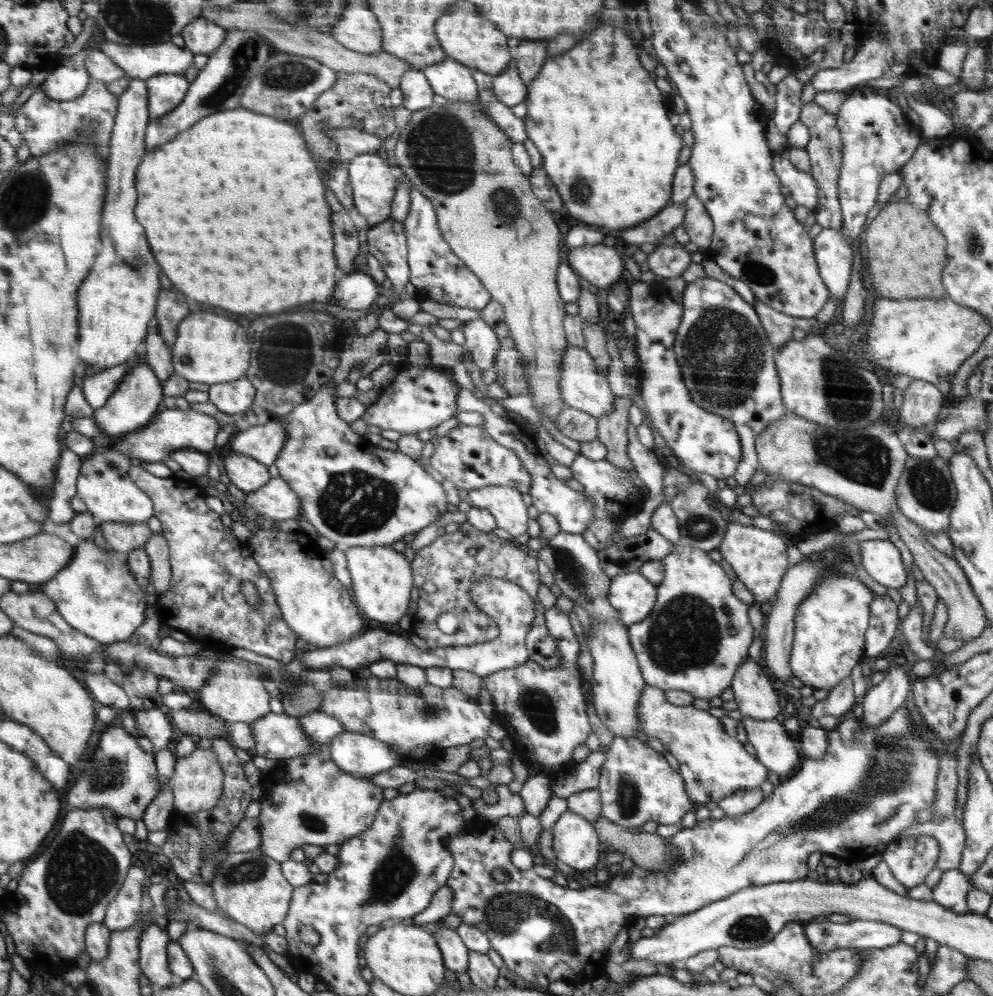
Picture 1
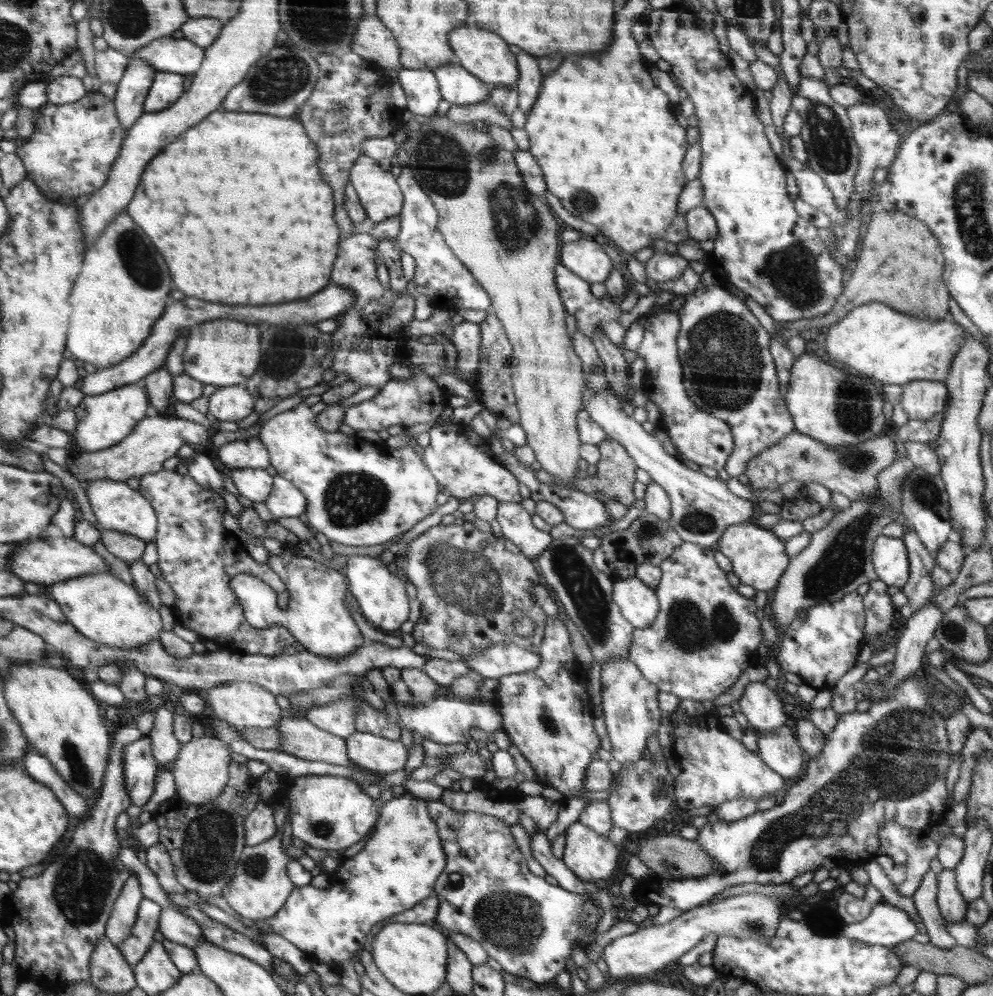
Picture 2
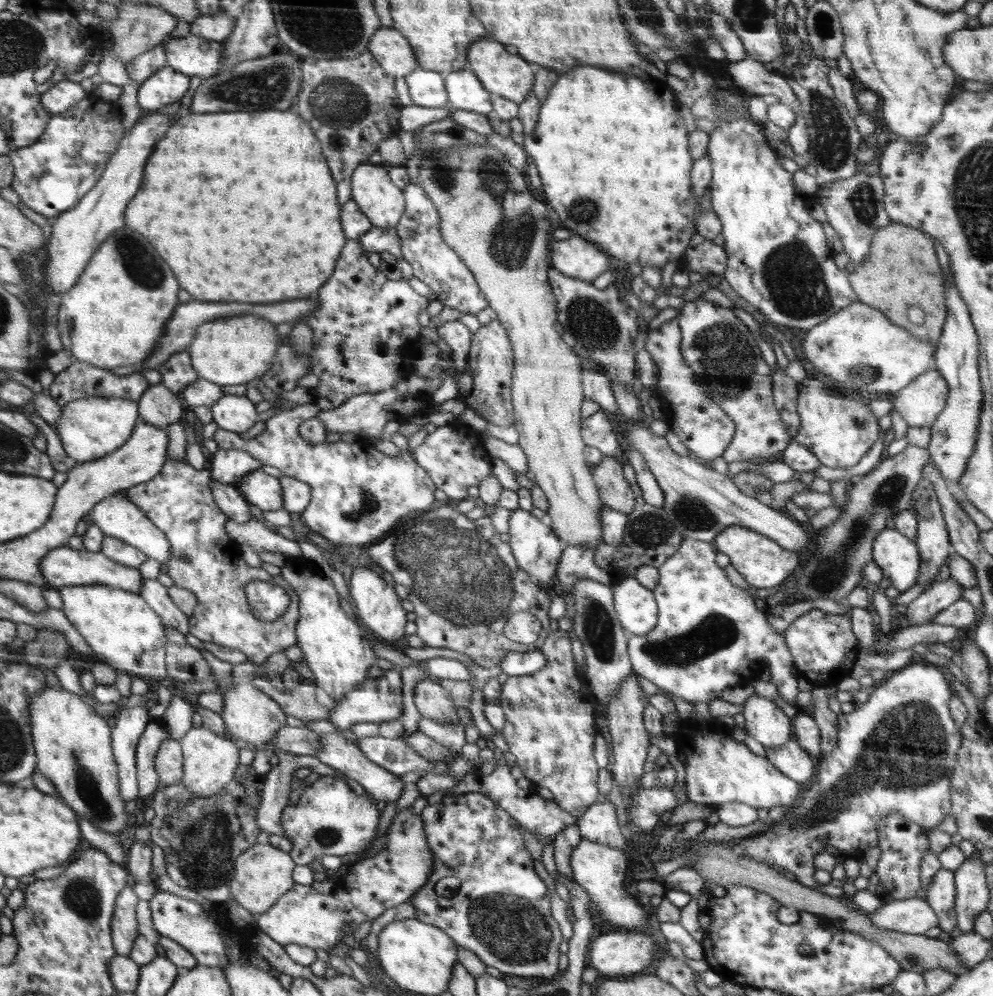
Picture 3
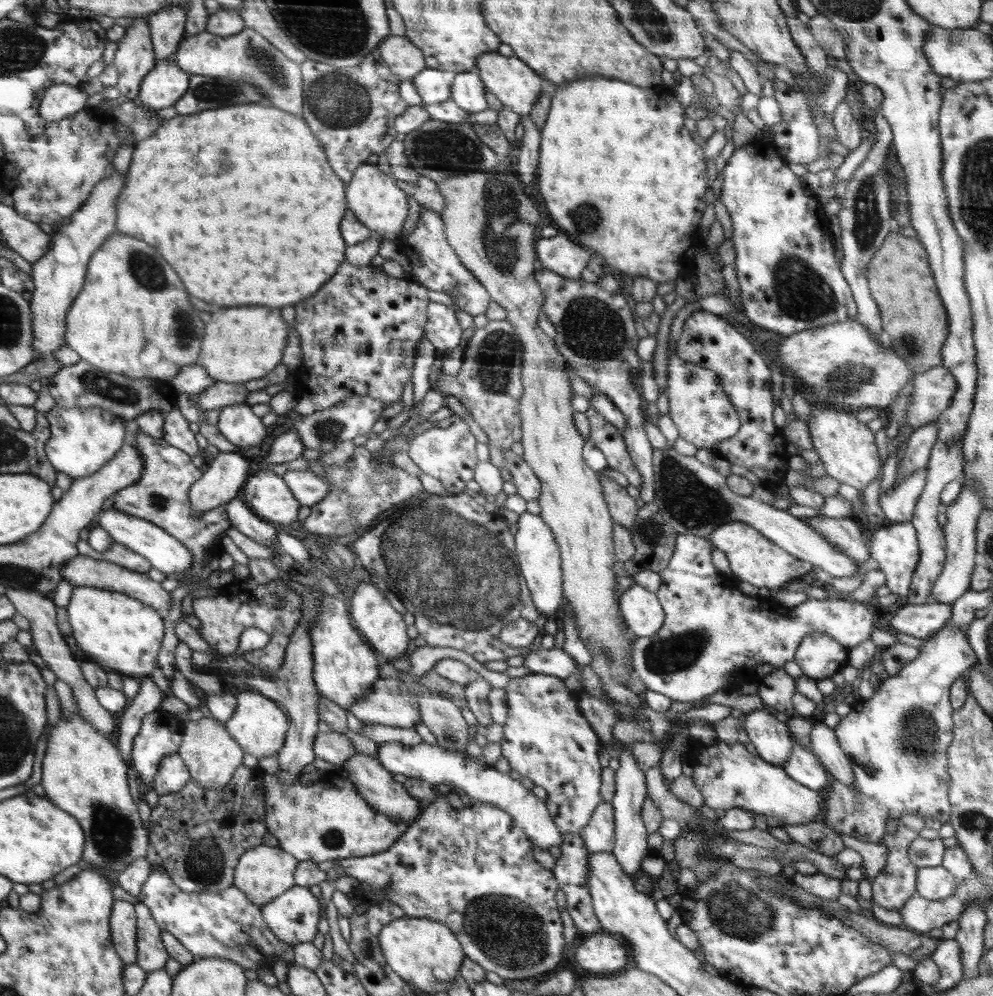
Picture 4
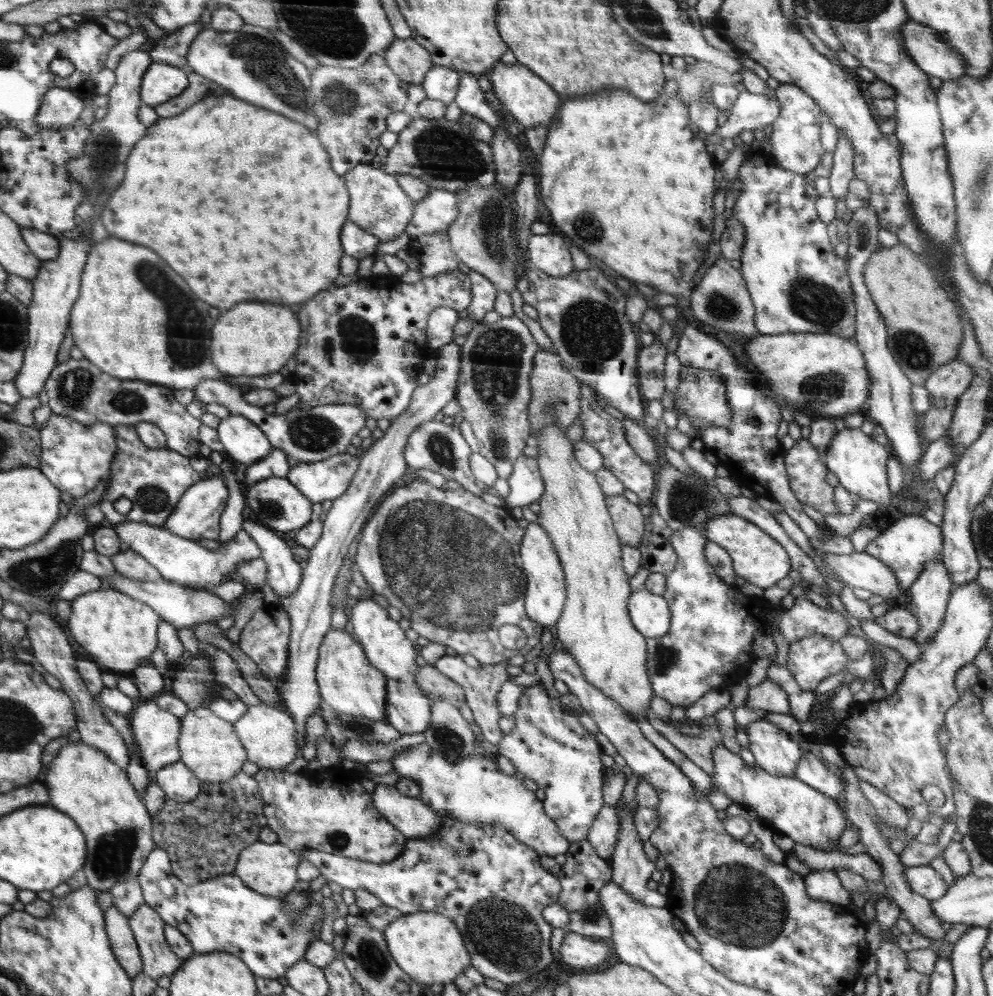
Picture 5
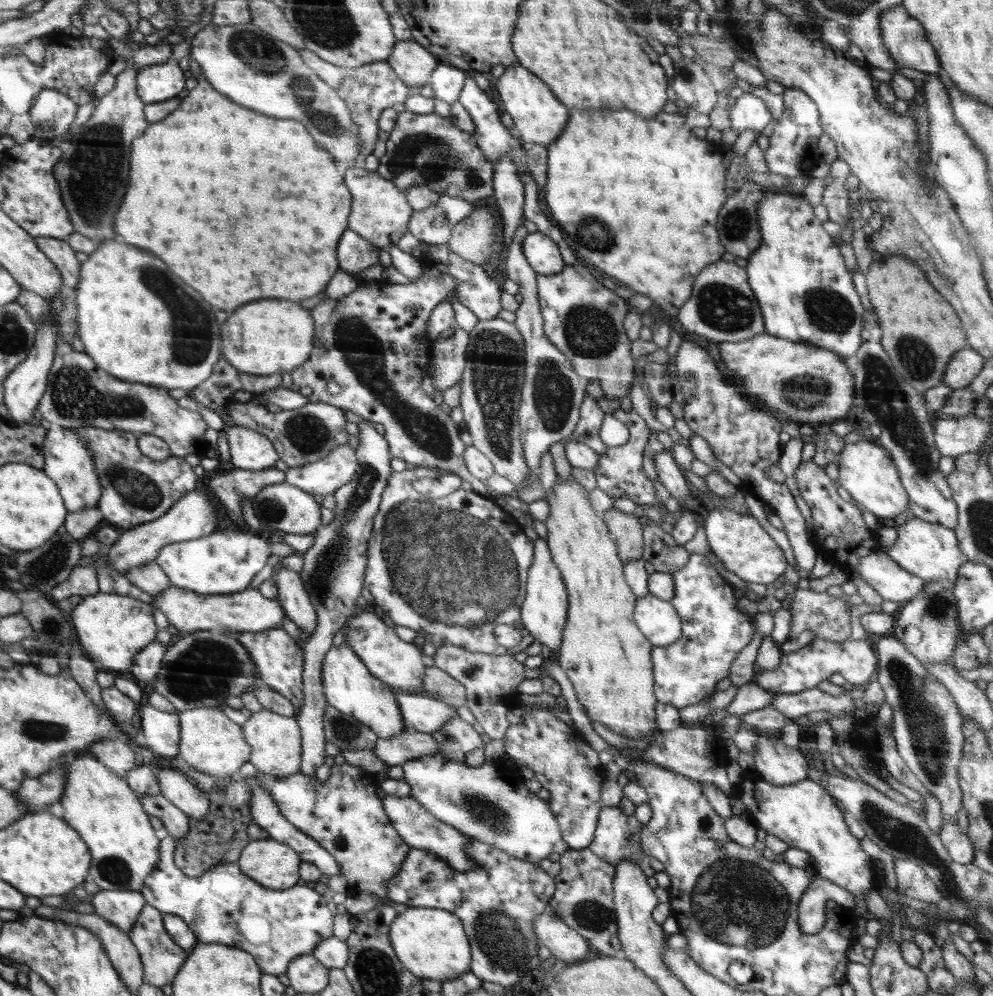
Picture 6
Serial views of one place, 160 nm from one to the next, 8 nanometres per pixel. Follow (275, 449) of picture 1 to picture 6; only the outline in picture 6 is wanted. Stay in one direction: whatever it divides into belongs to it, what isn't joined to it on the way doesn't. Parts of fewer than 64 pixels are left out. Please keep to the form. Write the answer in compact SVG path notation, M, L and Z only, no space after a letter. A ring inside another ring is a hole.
M202 488L194 489L189 495L178 500L171 511L166 512L166 515L154 520L153 523L121 531L121 538L114 543L113 547L110 547L108 552L108 561L110 561L112 569L126 575L132 568L156 561L158 553L166 547L166 544L213 535L216 522L218 522L218 508L214 506L212 498L205 491L207 490L202 490Z

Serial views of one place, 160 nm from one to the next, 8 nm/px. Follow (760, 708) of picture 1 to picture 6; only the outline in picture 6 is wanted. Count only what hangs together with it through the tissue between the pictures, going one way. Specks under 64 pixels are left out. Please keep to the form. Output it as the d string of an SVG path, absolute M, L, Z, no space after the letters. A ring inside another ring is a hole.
M760 735L753 758L755 759L755 769L762 779L770 784L786 785L794 784L802 780L807 780L808 768L811 763L804 757L805 748L786 746L778 737L768 737Z

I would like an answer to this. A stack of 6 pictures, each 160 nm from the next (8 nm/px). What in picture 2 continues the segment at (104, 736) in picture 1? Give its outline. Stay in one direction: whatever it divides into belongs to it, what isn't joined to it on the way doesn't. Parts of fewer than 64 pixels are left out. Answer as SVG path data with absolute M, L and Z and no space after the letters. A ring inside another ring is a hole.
M144 735L142 739L127 744L123 750L122 764L130 802L134 806L144 806L154 794L159 770L151 751L151 738Z

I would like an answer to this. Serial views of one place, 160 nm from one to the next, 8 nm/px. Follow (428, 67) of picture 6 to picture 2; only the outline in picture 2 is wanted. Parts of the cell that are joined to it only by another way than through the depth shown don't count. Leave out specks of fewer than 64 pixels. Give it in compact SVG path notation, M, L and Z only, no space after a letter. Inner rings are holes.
M366 13L362 16L350 51L374 61L385 71L402 70L401 48L394 40L393 33L375 15Z

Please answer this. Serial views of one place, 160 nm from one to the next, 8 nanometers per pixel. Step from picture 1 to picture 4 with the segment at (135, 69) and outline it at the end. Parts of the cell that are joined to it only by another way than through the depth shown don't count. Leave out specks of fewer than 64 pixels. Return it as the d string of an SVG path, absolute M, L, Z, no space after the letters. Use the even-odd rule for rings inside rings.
M248 26L245 31L238 32L234 36L216 36L205 31L192 37L186 36L173 57L176 58L174 63L178 65L178 68L190 72L191 76L228 77L248 83L248 85L258 87L267 98L267 104L285 109L286 112L294 113L299 117L303 116L305 88L301 64L290 60L272 42Z

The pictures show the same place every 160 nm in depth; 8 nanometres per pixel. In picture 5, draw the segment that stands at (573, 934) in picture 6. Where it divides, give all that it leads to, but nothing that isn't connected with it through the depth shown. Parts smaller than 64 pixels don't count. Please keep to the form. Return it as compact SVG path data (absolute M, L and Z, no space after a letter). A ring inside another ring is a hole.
M569 931L563 938L557 957L570 967L592 969L608 964L611 946L606 939L594 939Z

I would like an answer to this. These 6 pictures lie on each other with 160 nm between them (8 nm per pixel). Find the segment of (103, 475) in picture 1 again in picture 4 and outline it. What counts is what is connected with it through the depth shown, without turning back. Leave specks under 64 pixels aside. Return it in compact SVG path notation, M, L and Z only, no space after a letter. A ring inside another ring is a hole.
M111 505L104 509L98 518L98 527L106 530L110 538L116 543L124 544L128 549L134 550L144 556L152 567L164 575L172 575L189 570L193 564L193 554L185 544L177 540L172 534L166 532L152 521L143 520L141 517L131 516L128 513L118 512Z

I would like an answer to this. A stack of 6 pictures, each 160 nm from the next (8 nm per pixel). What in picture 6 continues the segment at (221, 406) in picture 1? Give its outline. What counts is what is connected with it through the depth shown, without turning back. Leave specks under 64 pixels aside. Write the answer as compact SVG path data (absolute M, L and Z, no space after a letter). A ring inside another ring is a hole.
M228 424L223 429L229 444L232 464L244 470L264 470L275 466L280 457L275 445L256 429Z

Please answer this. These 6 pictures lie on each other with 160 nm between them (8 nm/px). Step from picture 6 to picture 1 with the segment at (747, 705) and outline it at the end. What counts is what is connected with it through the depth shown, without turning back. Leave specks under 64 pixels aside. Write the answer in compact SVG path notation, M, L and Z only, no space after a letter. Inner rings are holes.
M690 546L676 547L661 562L664 579L657 584L655 605L644 620L630 626L630 645L647 685L664 691L685 690L695 698L710 700L720 696L731 685L738 667L749 656L748 648L757 635L749 622L749 605L734 596L733 581L706 551Z

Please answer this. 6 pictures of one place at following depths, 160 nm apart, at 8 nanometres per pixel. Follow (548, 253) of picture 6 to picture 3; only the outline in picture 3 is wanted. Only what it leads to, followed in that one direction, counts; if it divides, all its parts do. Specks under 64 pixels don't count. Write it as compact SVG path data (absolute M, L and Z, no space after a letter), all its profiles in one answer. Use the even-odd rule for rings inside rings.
M579 236L552 241L549 247L552 267L571 278L592 282L596 276L609 270L611 257Z

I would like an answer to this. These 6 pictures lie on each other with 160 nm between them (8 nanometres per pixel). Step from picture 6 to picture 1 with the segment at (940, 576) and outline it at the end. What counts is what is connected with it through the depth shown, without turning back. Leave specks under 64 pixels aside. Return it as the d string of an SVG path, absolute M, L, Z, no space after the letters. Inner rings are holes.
M866 540L860 546L864 569L876 582L896 591L906 584L907 571L898 548L889 540Z

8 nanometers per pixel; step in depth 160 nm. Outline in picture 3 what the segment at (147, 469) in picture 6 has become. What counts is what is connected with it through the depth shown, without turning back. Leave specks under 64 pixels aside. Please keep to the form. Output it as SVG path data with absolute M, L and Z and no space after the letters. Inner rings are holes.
M166 455L160 474L148 482L124 492L126 498L141 506L157 528L165 533L170 543L170 559L162 571L167 573L176 586L191 590L197 598L192 616L188 617L189 633L203 642L240 650L247 660L263 664L269 656L297 644L297 623L300 615L297 592L282 578L262 570L262 578L234 576L236 548L225 530L228 514L218 508L216 498L209 487L210 469L196 470L187 461L170 459ZM251 580L261 580L281 586L290 597L286 612L274 620L258 620L251 613L245 586Z

